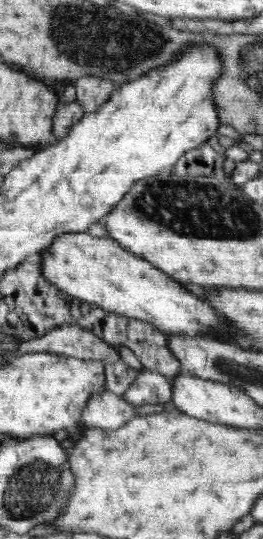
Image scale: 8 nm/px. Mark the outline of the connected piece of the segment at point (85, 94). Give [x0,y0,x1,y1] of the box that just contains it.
[73,76,116,114]

